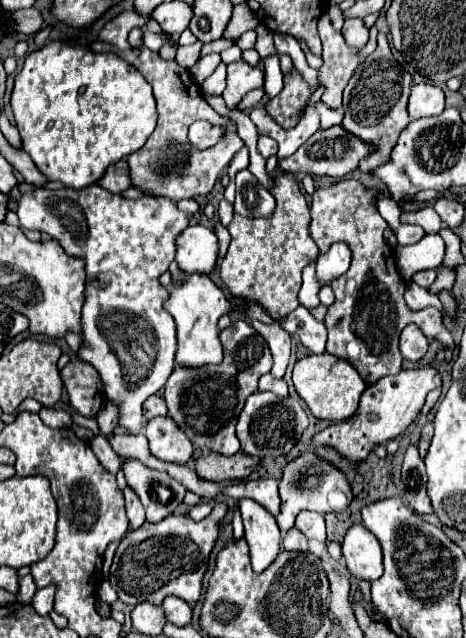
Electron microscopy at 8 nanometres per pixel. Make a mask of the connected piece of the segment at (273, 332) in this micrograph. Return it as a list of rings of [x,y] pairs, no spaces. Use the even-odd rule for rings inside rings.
[[[253,320],[251,326],[267,340],[271,354],[273,354],[273,368],[271,368],[271,376],[273,378],[283,378],[287,362],[289,362],[289,350],[291,350],[291,338],[289,334],[279,328],[277,324],[263,324],[259,320]]]

